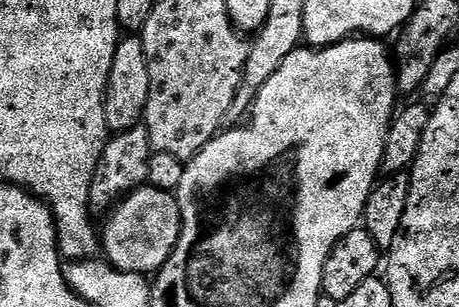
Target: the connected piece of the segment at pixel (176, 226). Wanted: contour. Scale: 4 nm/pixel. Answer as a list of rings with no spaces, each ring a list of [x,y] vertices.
[[[149,184],[126,195],[109,211],[106,220],[106,231],[100,234],[105,261],[118,270],[133,274],[150,276],[161,270],[168,256],[172,256],[182,231],[177,197],[169,190],[156,190]]]

